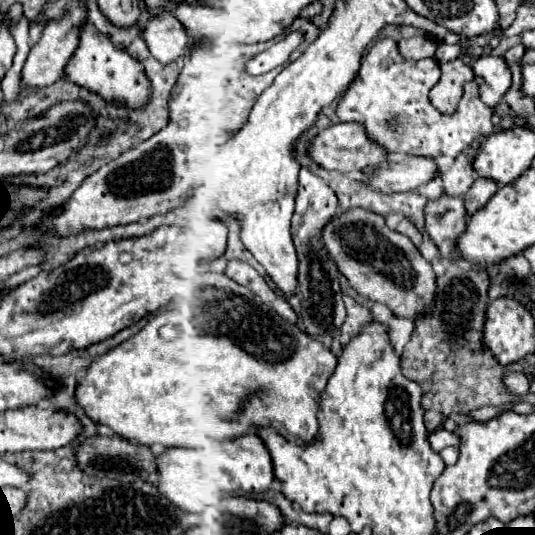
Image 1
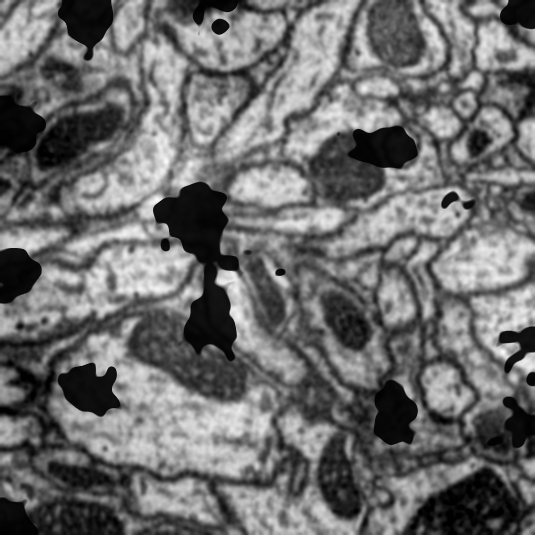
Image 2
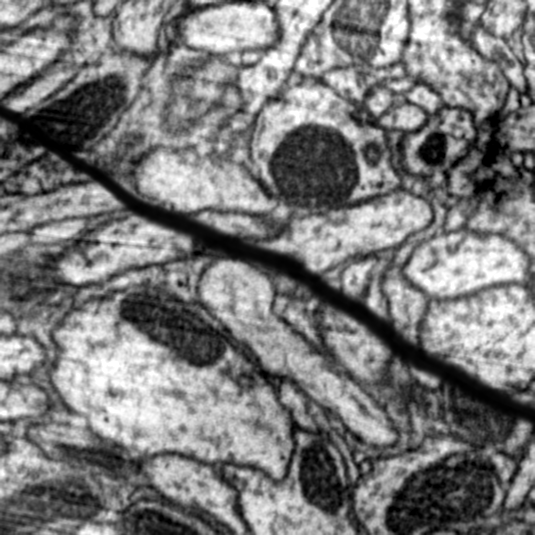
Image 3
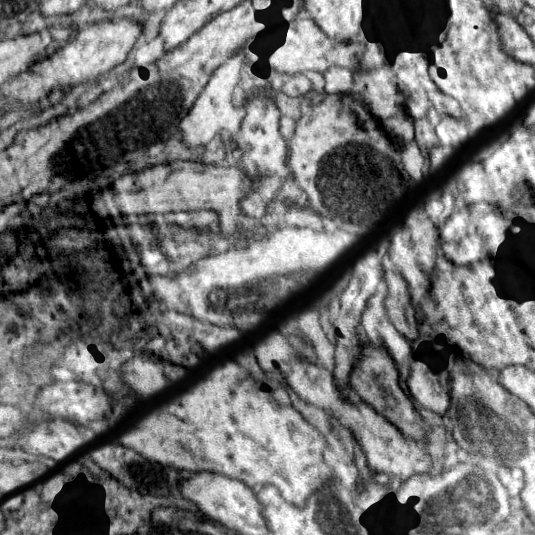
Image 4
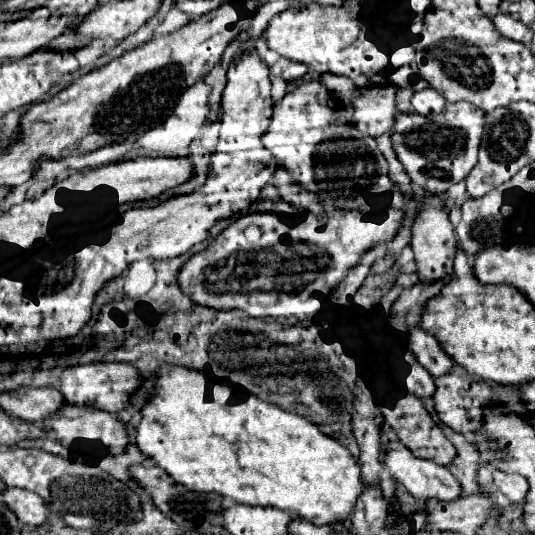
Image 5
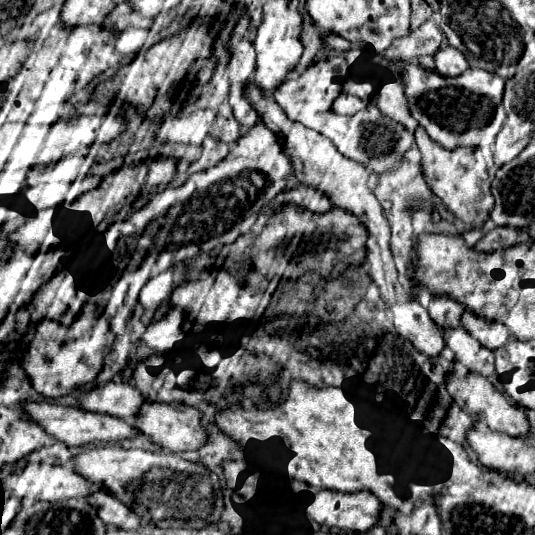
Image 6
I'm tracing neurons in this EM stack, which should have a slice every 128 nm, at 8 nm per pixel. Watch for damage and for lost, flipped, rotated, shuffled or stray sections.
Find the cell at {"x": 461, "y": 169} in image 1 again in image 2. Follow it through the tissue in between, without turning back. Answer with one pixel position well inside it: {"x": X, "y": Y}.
{"x": 395, "y": 256}

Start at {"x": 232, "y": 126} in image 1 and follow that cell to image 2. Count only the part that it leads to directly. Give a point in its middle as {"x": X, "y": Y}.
{"x": 213, "y": 101}

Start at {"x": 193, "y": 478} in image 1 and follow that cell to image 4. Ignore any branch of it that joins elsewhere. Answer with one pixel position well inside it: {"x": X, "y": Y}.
{"x": 233, "y": 503}

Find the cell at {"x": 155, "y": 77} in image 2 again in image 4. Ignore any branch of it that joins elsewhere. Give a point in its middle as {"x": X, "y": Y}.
{"x": 192, "y": 13}

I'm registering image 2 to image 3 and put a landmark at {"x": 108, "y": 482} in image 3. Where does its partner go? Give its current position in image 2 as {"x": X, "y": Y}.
{"x": 131, "y": 506}

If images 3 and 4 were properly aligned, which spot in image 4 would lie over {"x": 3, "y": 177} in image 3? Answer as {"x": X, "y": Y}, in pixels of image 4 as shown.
{"x": 26, "y": 210}

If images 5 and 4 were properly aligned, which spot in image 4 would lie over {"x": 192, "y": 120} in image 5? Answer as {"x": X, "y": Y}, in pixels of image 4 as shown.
{"x": 202, "y": 133}

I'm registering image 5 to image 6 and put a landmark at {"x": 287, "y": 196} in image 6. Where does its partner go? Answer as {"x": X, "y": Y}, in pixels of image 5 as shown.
{"x": 249, "y": 216}

